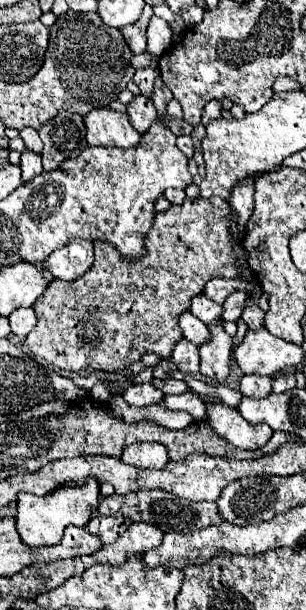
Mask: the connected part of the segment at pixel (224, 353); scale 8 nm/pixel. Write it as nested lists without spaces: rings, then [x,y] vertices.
[[[218,319],[208,325],[210,339],[202,343],[200,349],[200,373],[212,381],[222,383],[228,375],[228,365],[232,359],[232,337],[224,331],[224,321]]]

